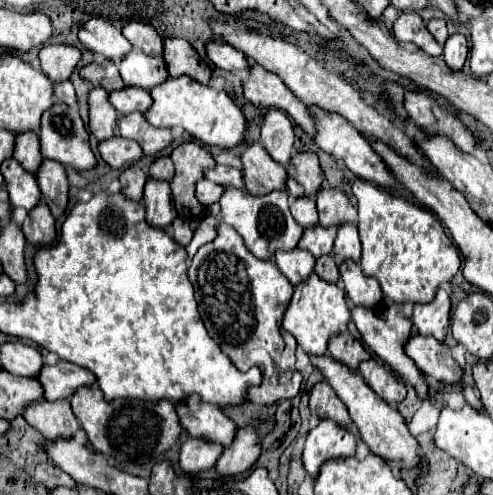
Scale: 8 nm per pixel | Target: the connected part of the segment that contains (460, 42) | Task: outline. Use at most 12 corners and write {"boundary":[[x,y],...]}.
{"boundary":[[452,34],[442,58],[452,70],[462,70],[468,58],[468,40]]}

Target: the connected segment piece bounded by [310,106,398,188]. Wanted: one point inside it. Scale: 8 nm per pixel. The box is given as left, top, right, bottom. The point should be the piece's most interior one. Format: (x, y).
(334, 135)

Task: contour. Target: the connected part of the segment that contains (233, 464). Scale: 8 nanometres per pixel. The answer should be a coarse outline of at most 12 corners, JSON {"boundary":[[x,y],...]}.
{"boundary":[[238,428],[216,470],[222,476],[244,474],[262,446],[256,428]]}

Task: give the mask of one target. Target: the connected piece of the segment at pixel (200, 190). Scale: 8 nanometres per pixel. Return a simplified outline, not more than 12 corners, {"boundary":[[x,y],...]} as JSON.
{"boundary":[[202,178],[196,182],[196,198],[208,206],[220,200],[224,188]]}

